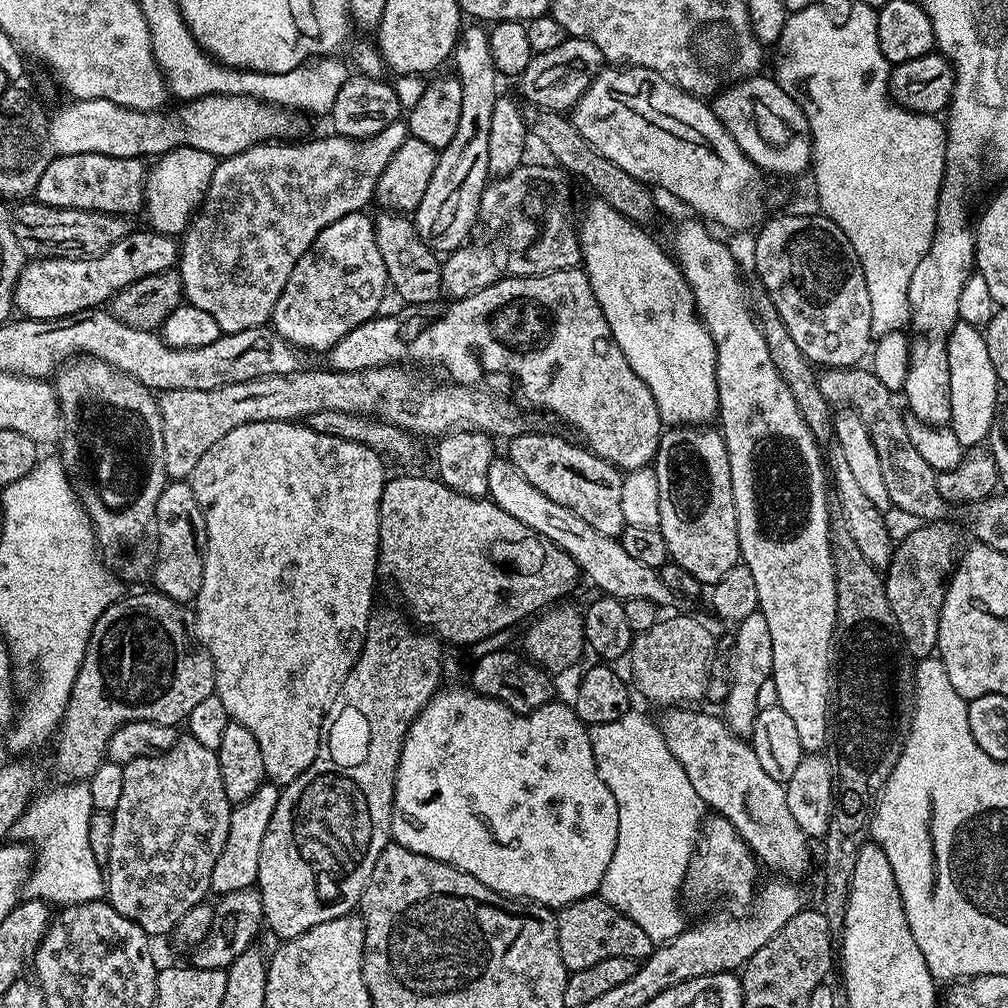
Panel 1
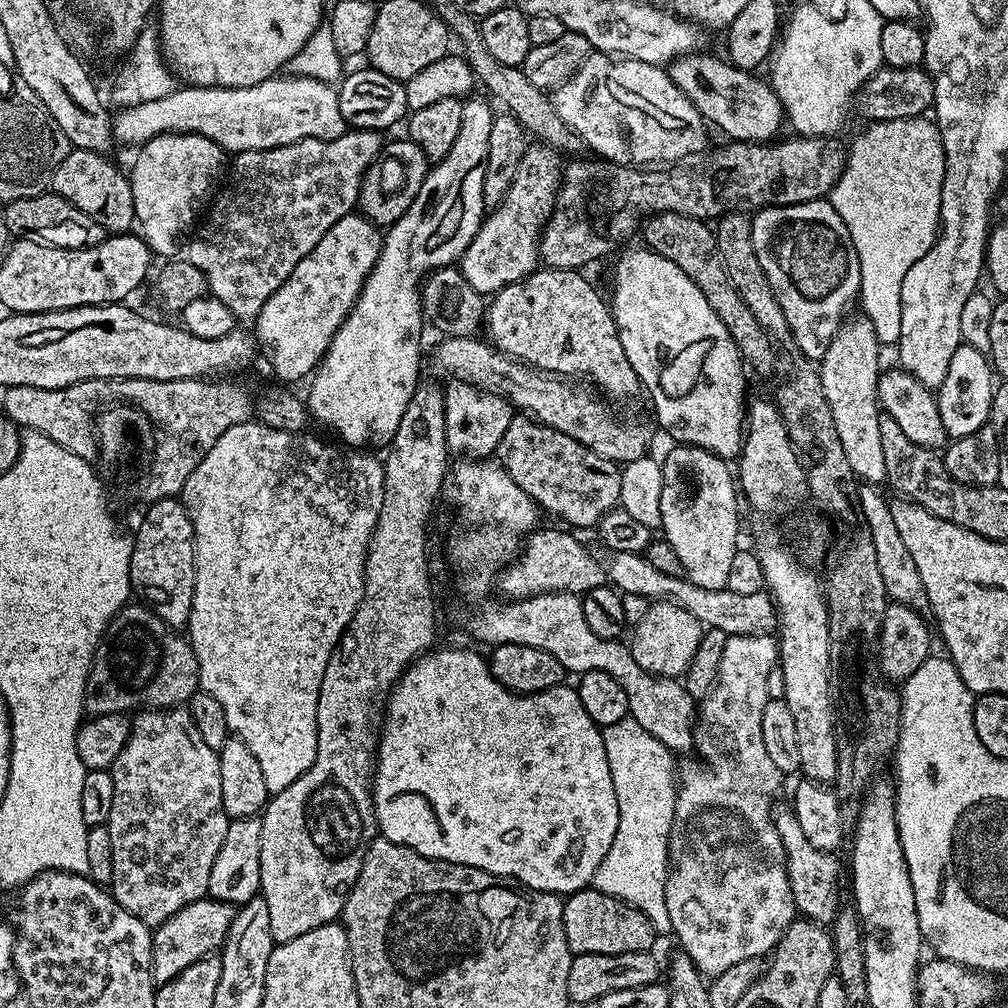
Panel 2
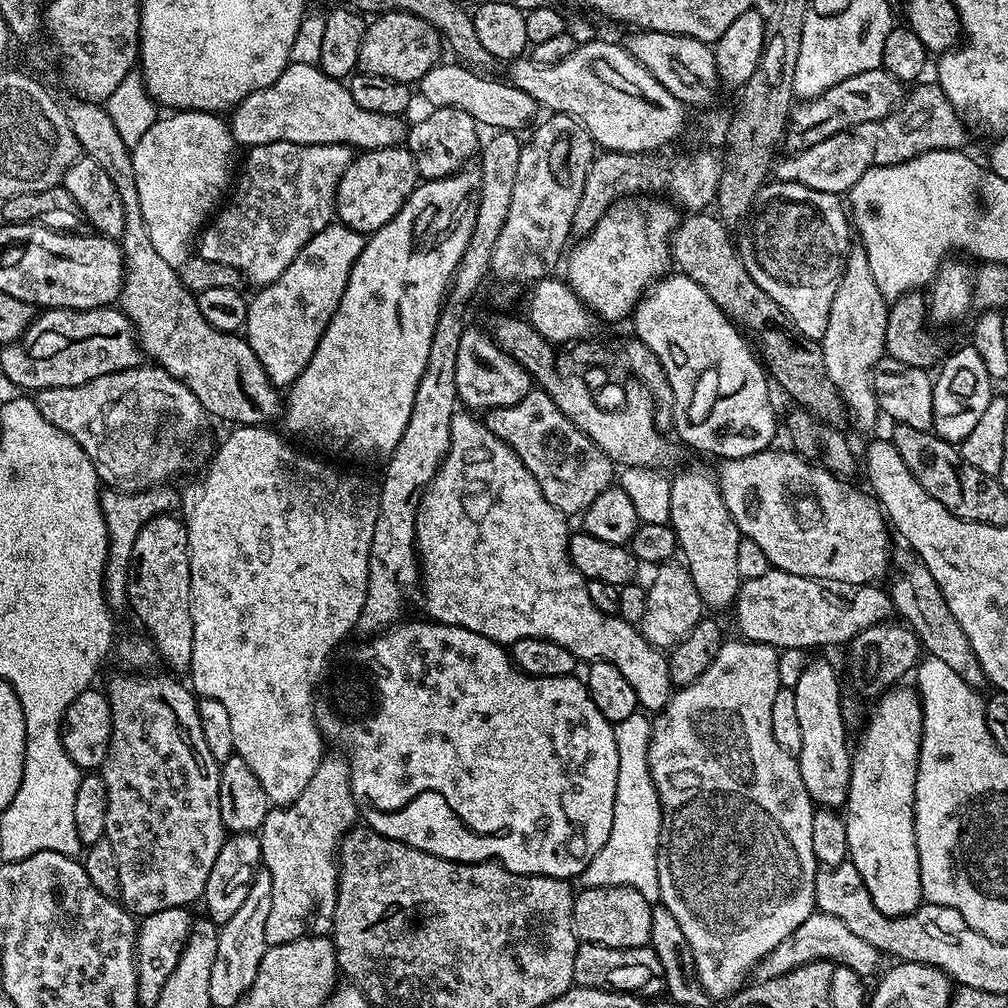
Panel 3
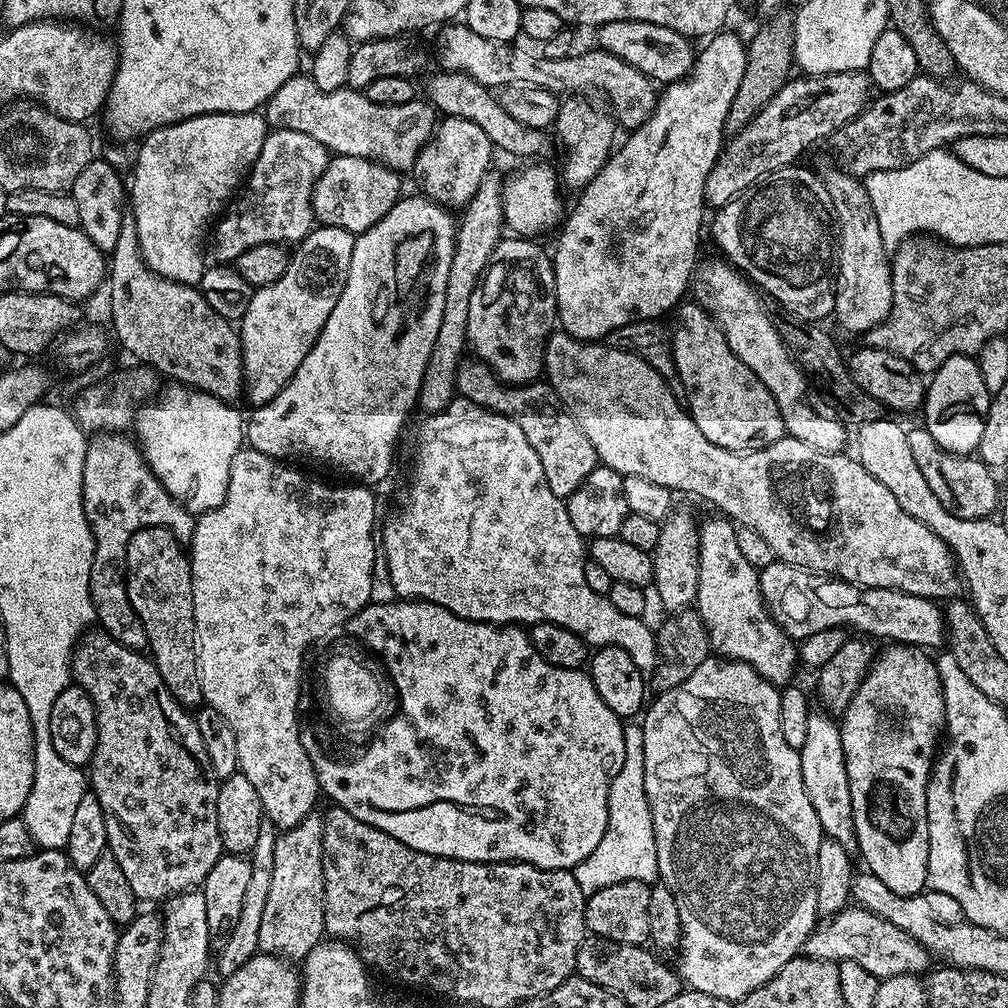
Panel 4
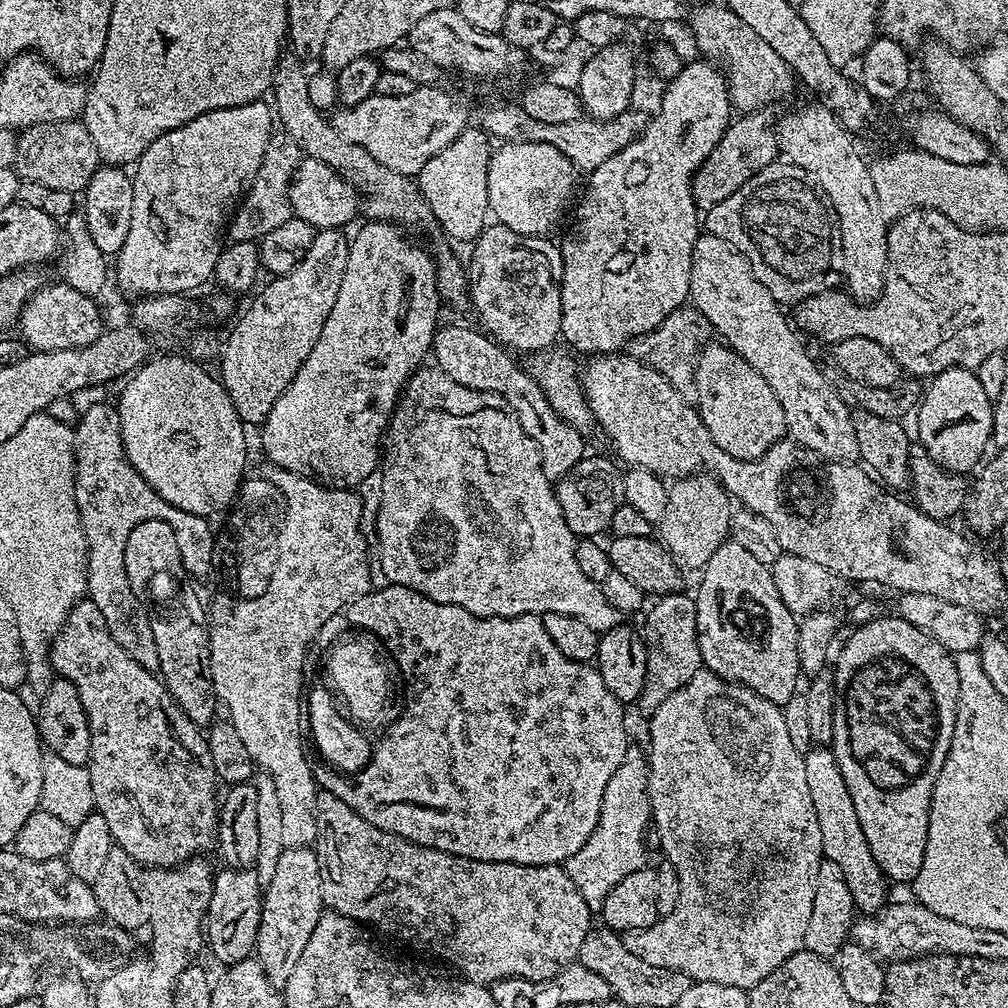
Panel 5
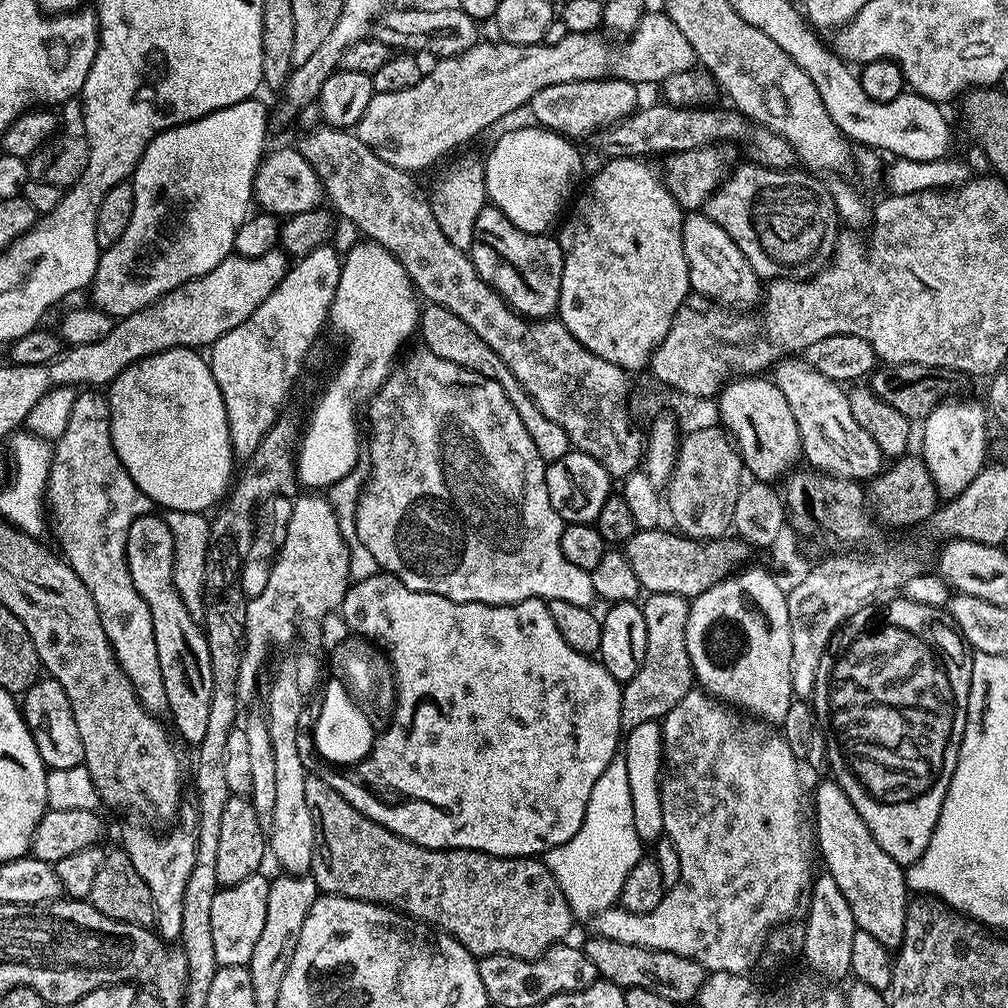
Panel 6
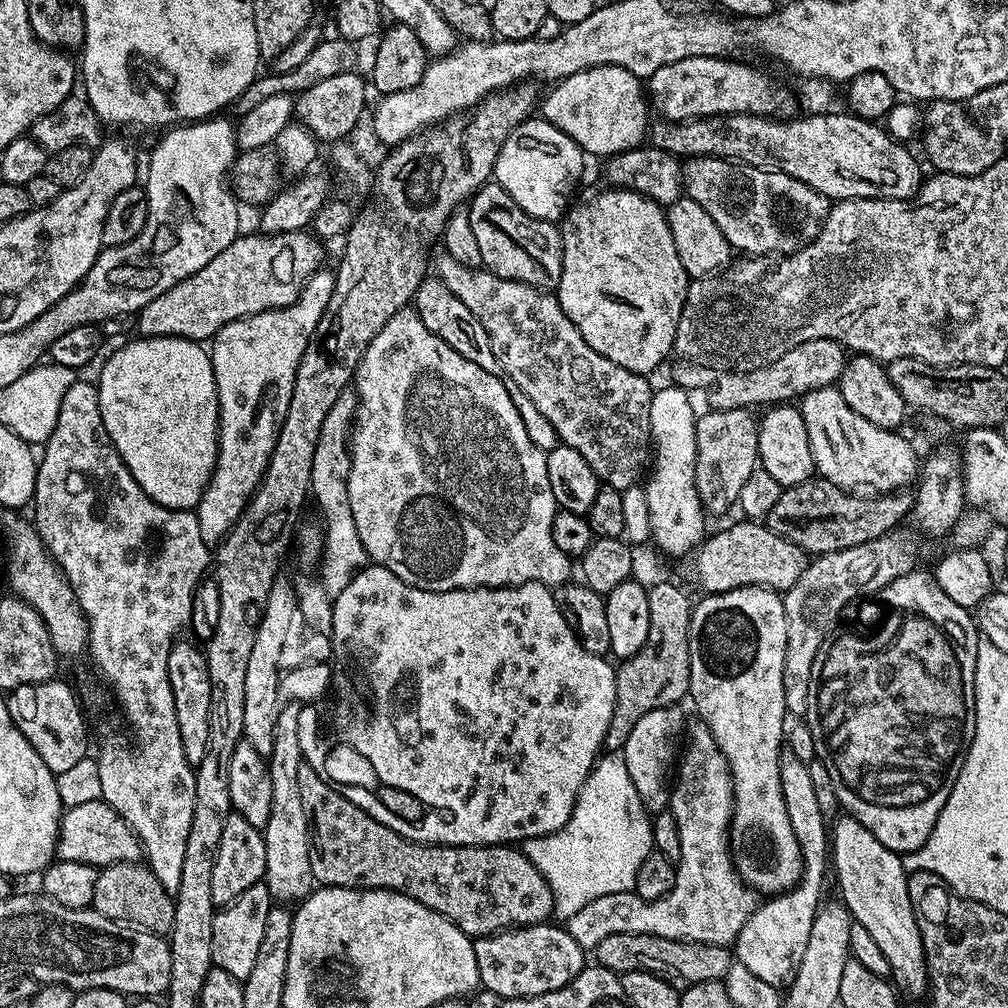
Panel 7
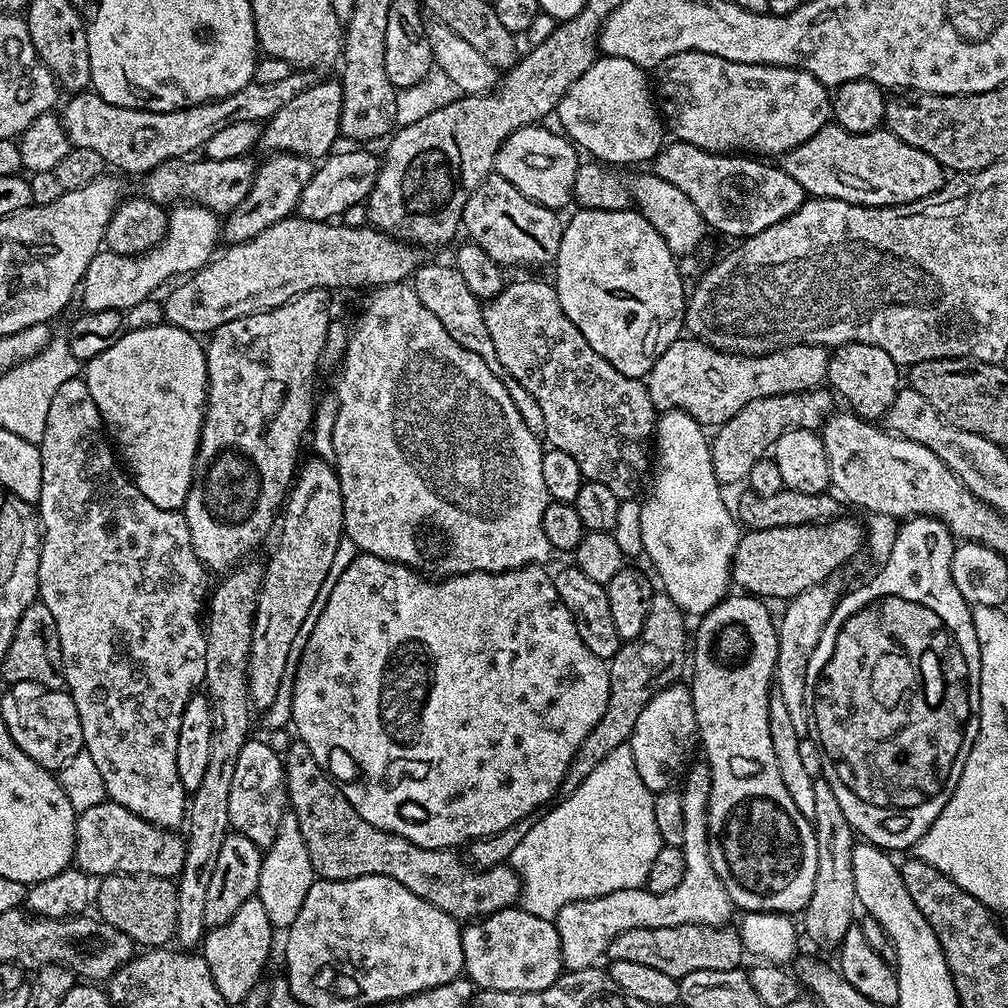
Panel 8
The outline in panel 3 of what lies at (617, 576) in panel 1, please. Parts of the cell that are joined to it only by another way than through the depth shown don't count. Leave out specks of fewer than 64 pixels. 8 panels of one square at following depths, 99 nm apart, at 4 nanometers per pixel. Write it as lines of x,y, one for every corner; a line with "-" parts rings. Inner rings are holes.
769,570
762,578
741,583
735,612
743,639
783,650
820,648
823,644
847,645
862,630
885,623
894,609
891,595
875,583
833,586
822,580

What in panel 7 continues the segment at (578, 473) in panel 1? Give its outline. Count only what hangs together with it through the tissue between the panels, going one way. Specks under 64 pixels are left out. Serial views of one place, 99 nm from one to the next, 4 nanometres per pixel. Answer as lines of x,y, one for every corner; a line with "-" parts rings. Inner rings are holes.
425,278
416,291
414,311
420,315
422,322
426,322
426,330
430,330
430,334
438,334
438,338
442,338
446,346
458,350
462,358
470,358
474,366
482,366
486,374
494,374
494,378
503,380
506,394
510,394
510,402
514,402
514,406
518,406
518,414
522,414
522,426
526,426
526,434
530,434
530,442
534,442
534,446
538,446
538,450
542,450
545,454
553,452
558,443
554,426
550,426
550,422
542,418
542,410
538,410
538,406
534,406
534,402
530,402
526,394
522,394
518,382
504,375
502,362
498,362
498,358
494,358
494,350
490,350
490,338
486,338
486,330
482,330
482,322
478,322
474,314
470,314
468,307
458,299
458,294
454,294
438,278

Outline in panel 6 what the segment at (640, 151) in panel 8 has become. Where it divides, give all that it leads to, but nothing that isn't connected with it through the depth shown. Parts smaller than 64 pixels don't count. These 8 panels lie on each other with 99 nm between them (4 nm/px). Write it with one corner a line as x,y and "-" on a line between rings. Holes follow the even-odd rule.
605,78
603,80
583,80
582,82
558,82
558,86
546,86
546,90
538,90
534,94
530,111
537,125
548,128
551,132
559,132
561,136
577,138
588,136
617,124
631,112
636,111
637,85
629,80

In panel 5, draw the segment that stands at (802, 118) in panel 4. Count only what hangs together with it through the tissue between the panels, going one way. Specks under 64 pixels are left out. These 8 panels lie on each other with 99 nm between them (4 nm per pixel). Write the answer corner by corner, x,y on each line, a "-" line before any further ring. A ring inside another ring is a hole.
760,110
737,115
722,134
718,146
710,150
706,162
702,162
702,166
693,174
692,197
701,213
709,212
711,208
718,206
718,202
730,198
730,194
750,182
750,178
754,178
758,170
766,170
766,166
777,163
778,132
764,115

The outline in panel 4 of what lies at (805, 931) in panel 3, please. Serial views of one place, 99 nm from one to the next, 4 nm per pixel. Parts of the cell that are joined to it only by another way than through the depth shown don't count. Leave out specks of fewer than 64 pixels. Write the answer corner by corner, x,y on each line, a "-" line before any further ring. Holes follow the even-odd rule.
849,906
827,917
812,929
802,950
805,955
819,960
858,962
858,966
870,970
870,974
881,980
891,976
924,974
930,968
930,953
910,934
906,934
906,930
898,930
894,922
886,922
878,914
859,906

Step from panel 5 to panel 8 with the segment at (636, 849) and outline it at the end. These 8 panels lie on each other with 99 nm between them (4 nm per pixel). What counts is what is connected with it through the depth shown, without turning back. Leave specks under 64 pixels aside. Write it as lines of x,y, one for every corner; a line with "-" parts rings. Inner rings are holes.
628,744
618,746
614,754
602,758
597,768
590,770
586,782
582,782
582,786
575,788
570,795
553,803
514,849
510,867
520,882
519,903
524,911
543,920
555,921
558,910
570,902
598,898
614,890
645,887
650,866
662,846
658,826
654,822
653,795
636,772
634,754

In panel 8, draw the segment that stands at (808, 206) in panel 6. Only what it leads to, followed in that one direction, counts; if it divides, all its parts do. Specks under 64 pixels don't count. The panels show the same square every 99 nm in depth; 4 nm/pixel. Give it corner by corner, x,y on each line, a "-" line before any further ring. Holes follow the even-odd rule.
682,140
668,142
661,147
660,153
654,161
654,174
662,178
662,182
670,182
670,186
678,186
690,202
699,210
701,218
709,229
717,228
724,236
736,236
735,238
747,238
782,222
790,214
800,209
800,205
806,199
806,193
790,174
784,172
783,167
767,168
765,162
760,158
747,160
744,154
721,154
718,152
707,152
698,146
688,145

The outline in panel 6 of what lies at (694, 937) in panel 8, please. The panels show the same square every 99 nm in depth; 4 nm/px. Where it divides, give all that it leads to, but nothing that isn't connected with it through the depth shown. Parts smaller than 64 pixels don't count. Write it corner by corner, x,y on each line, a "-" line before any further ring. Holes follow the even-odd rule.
595,934
589,937
588,941
583,941
582,947
586,958
594,962
597,977
608,980
620,988
654,990
654,994
662,994
662,998
670,998
670,1002
684,1006
687,1000
695,1001
704,984
706,970
690,958
642,946
626,946
626,942
614,942
614,938
602,938

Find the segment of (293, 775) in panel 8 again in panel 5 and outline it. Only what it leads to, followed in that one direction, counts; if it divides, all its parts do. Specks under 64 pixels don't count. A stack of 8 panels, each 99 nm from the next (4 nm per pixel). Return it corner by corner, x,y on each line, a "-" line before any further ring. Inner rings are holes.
321,790
316,794
314,851
320,863
322,902
327,911
342,914
369,929
377,928
388,936
397,936
420,952
445,960
452,967
449,969
475,984
490,986
506,978
548,980
556,976
579,957
582,942
594,924
593,909
586,906
586,898
578,894
578,886
570,882
559,864
471,860
427,848
366,822
338,794

